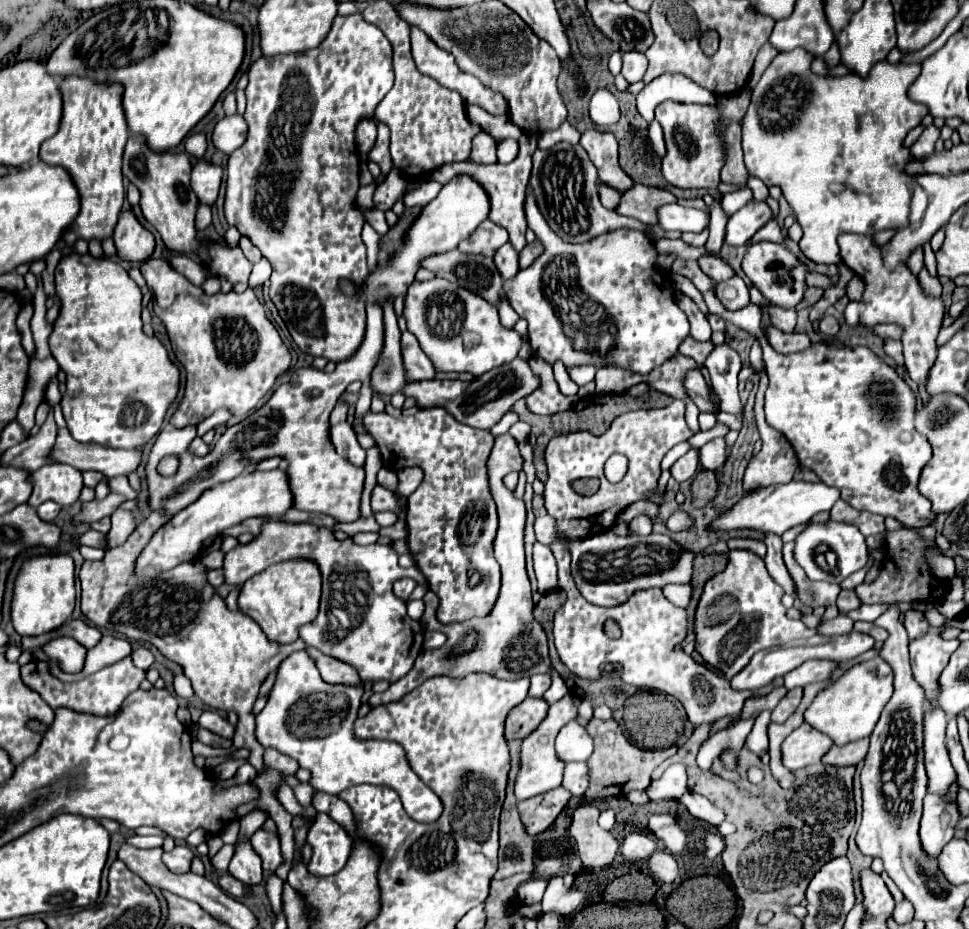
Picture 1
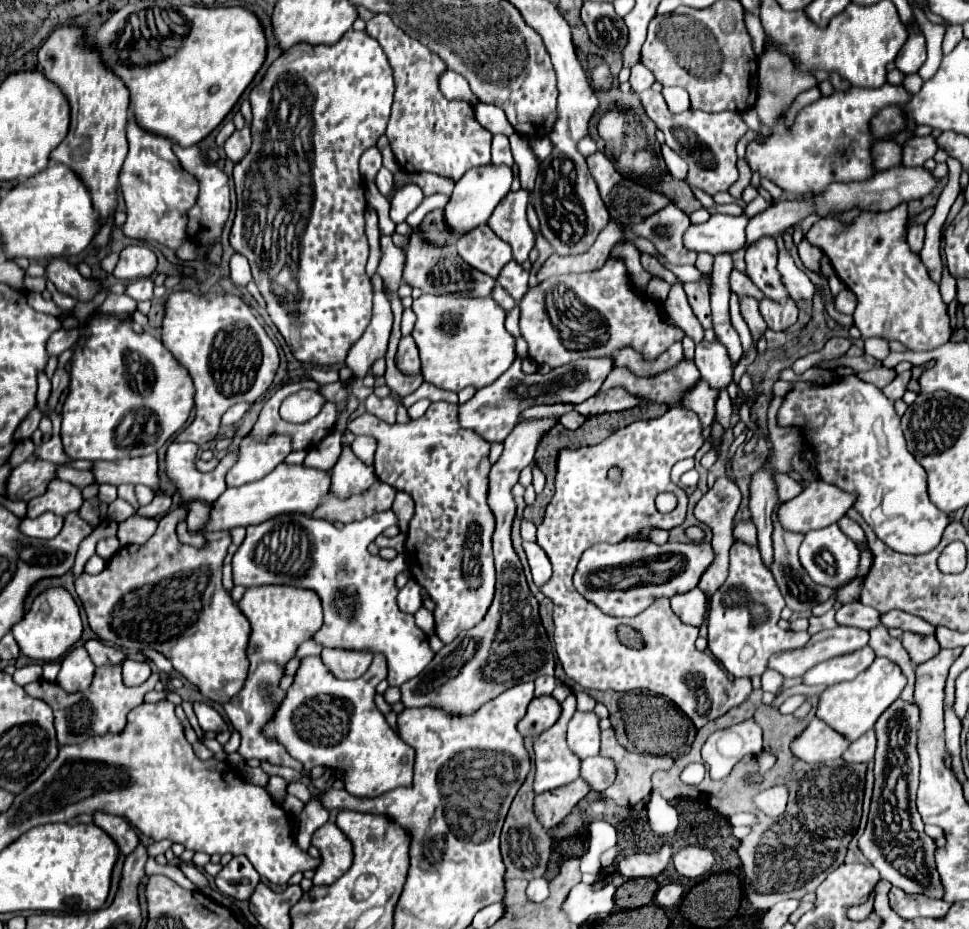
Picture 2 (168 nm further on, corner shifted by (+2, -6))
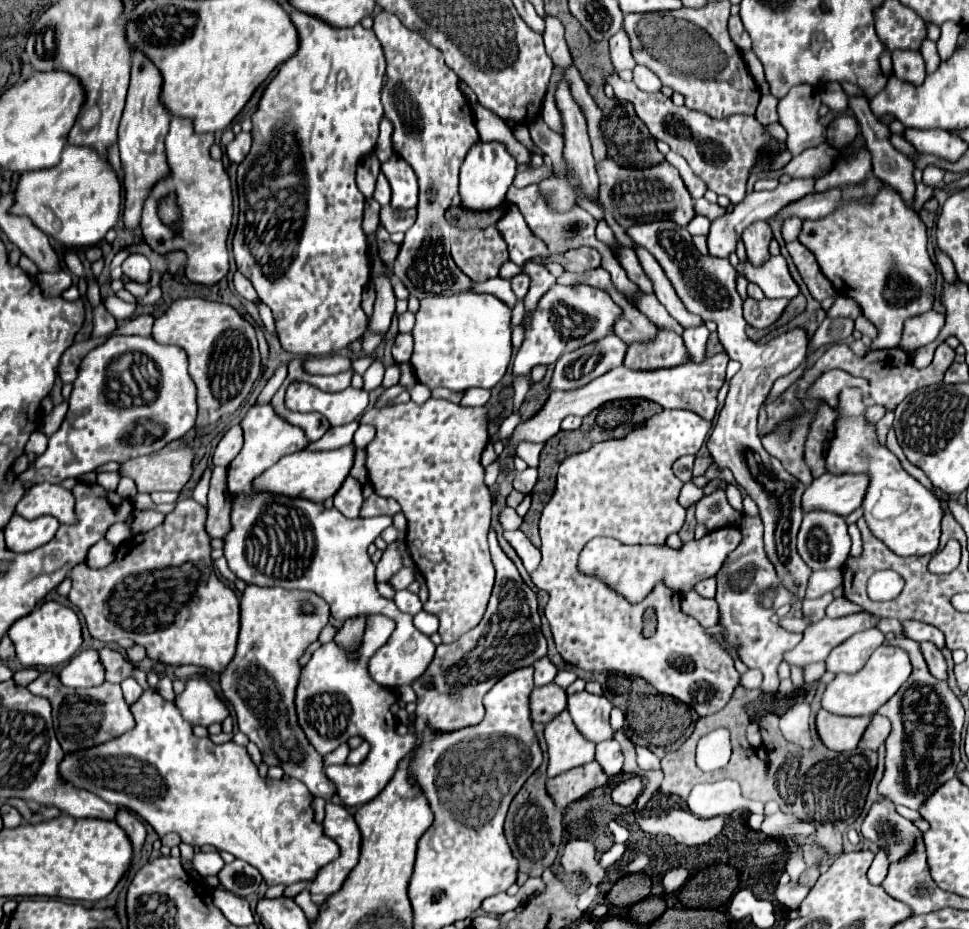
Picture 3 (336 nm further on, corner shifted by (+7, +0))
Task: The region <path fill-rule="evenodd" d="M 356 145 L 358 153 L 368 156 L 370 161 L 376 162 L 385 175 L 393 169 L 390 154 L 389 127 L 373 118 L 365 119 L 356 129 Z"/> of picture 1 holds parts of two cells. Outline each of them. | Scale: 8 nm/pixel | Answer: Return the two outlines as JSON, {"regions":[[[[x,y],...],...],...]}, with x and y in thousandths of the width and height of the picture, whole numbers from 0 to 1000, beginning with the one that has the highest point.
{"regions":[[[[385,127],[377,128],[367,139],[367,156],[369,165],[380,168],[389,150],[389,137]]],[[[388,131],[389,150],[383,160],[380,171],[388,174],[397,188],[401,188],[406,182],[406,174],[402,166],[402,141],[401,137],[393,131]]]]}

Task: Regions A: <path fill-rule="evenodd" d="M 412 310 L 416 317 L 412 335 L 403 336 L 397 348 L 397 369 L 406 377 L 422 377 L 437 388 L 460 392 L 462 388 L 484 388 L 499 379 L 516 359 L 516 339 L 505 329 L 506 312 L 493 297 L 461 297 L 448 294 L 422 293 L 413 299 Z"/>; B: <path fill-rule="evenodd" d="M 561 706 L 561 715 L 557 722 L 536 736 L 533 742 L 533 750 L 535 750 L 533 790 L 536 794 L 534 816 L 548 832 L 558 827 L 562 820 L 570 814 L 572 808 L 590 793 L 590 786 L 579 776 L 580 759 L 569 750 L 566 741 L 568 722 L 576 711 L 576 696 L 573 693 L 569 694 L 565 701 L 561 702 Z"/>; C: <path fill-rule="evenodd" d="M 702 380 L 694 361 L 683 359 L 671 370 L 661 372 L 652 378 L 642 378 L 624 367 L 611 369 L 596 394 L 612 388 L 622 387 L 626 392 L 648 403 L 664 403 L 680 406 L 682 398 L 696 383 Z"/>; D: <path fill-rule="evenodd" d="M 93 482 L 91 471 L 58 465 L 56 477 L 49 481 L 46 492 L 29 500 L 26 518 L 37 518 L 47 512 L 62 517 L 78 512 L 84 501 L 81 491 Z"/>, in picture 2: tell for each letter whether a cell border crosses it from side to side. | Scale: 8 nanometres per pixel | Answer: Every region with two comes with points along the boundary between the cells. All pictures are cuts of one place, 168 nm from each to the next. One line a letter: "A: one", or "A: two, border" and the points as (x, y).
A: two, border (412, 335), (418, 350), (422, 376)
B: two, border (580, 777), (576, 777), (568, 783), (536, 795)
C: one
D: two, border (55, 477), (77, 485), (81, 489)

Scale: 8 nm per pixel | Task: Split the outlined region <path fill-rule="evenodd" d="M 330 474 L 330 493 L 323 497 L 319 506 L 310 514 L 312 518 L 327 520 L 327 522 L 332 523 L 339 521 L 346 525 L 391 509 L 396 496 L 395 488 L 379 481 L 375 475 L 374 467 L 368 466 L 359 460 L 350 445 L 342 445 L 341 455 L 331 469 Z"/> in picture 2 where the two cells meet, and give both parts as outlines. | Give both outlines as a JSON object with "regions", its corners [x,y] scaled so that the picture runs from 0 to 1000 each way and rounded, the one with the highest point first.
{"regions":[[[[353,479],[352,490],[341,510],[341,531],[350,536],[377,530],[389,517],[386,503],[370,495],[361,479]]],[[[389,516],[377,530],[363,532],[362,535],[350,536],[337,531],[320,554],[322,558],[337,562],[363,564],[387,552],[404,548],[408,534],[409,527],[406,523],[400,523]]]]}

